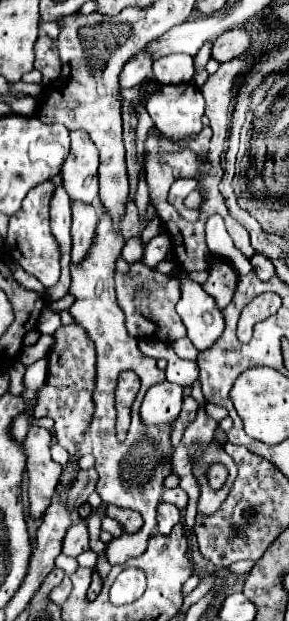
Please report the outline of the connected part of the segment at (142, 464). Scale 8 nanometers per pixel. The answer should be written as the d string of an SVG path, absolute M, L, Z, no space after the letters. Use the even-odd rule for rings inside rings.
M129 201L127 215L121 219L121 229L123 233L115 233L105 213L101 215L101 221L97 225L97 245L93 245L93 253L89 253L89 257L85 257L81 265L71 265L71 289L69 289L69 293L75 295L75 303L71 305L69 311L73 319L81 323L81 327L87 329L97 349L97 379L95 379L95 391L93 391L95 413L93 413L93 421L89 427L89 437L93 441L93 455L97 457L95 469L99 473L99 483L95 491L101 495L103 503L113 503L117 507L135 509L143 515L143 521L145 521L139 533L113 539L107 545L105 555L111 565L125 563L127 559L141 555L147 549L151 529L155 527L155 509L161 499L163 479L171 473L169 461L173 455L173 449L169 445L171 425L145 429L145 425L141 425L141 419L137 417L145 391L154 384L164 381L165 371L157 367L155 359L145 357L139 351L137 341L129 337L125 329L125 313L121 313L121 307L117 305L117 297L115 297L115 283L113 283L115 261L121 255L125 241L141 235L141 227L137 221L137 207L133 201ZM123 369L133 369L139 375L141 389L131 409L131 427L129 427L127 439L125 443L119 443L115 437L115 385Z

